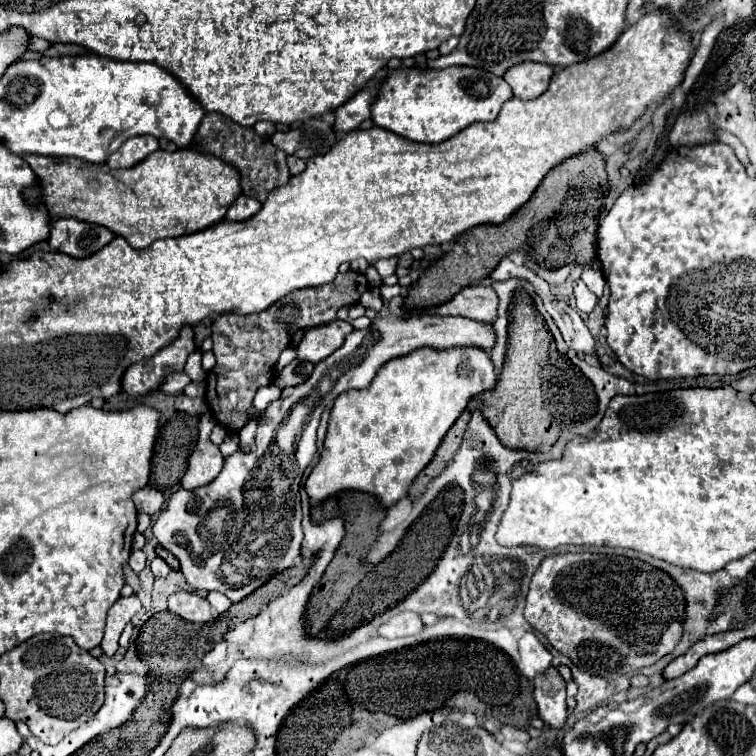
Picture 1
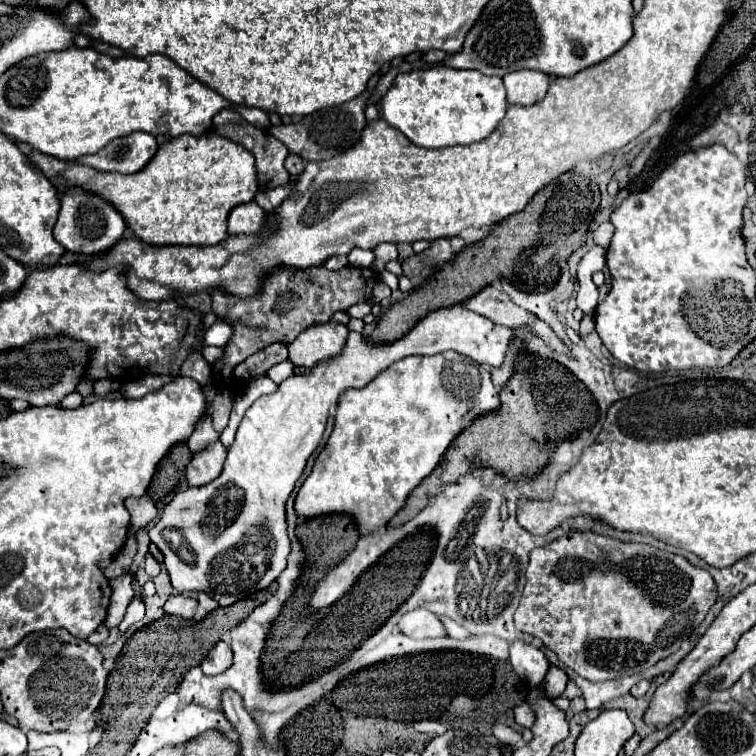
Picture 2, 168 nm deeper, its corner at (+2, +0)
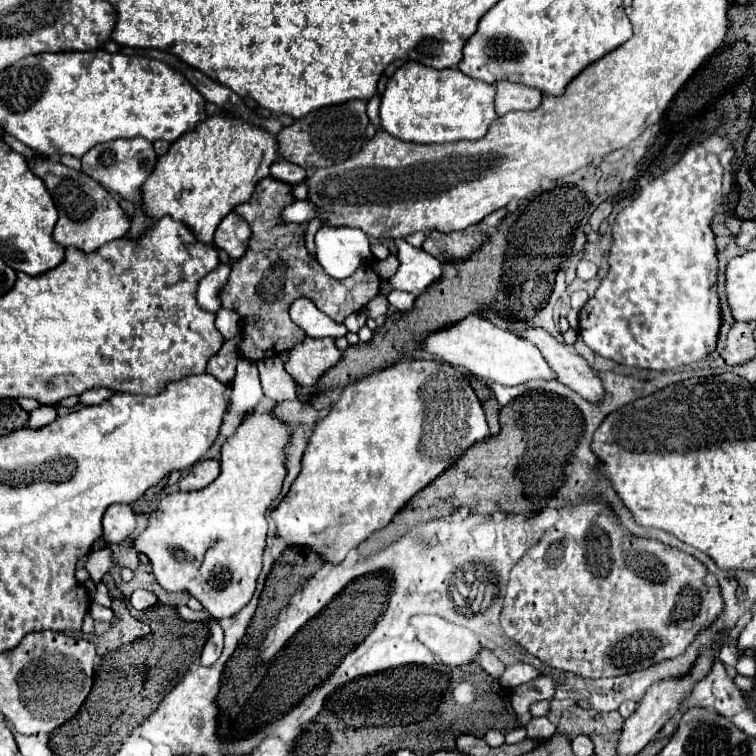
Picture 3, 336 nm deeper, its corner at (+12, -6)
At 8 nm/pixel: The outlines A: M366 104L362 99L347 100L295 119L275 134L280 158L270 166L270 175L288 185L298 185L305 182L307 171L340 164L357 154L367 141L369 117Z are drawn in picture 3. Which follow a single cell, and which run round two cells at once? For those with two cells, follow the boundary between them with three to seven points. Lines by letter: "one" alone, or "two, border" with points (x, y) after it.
A: two, border (280, 158), (291, 161), (306, 171)

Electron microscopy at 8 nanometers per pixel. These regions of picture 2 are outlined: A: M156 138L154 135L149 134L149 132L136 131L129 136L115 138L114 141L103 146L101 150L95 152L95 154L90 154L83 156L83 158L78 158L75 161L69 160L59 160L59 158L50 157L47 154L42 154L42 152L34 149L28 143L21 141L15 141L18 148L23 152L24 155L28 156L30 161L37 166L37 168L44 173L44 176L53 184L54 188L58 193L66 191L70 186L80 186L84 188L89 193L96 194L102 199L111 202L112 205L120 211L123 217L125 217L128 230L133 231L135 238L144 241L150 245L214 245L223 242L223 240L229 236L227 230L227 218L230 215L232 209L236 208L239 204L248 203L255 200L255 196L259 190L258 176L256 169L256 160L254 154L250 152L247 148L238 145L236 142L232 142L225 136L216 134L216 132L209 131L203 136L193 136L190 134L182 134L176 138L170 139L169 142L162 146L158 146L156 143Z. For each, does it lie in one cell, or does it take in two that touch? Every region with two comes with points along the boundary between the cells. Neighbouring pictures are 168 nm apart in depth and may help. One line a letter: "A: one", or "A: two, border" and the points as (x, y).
A: two, border (159, 146), (146, 165), (130, 174), (100, 171), (89, 165), (74, 162)

